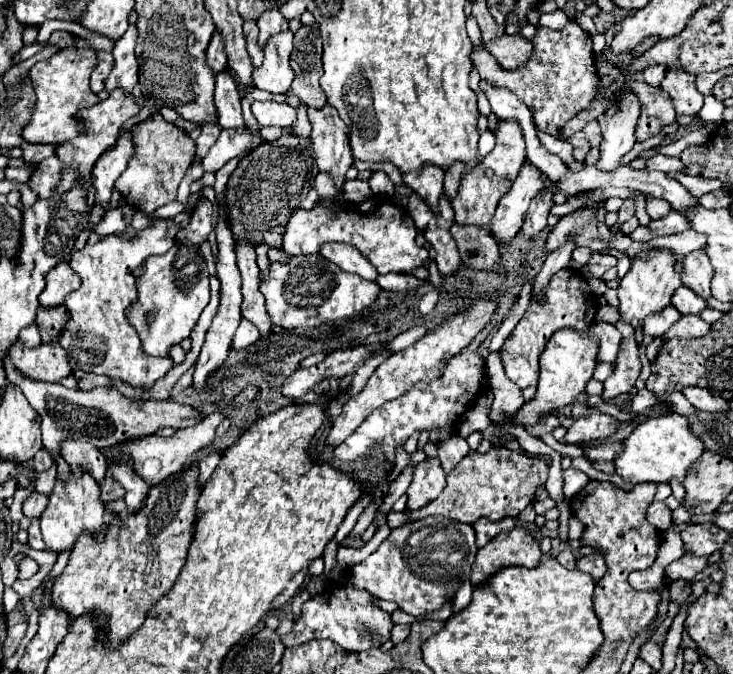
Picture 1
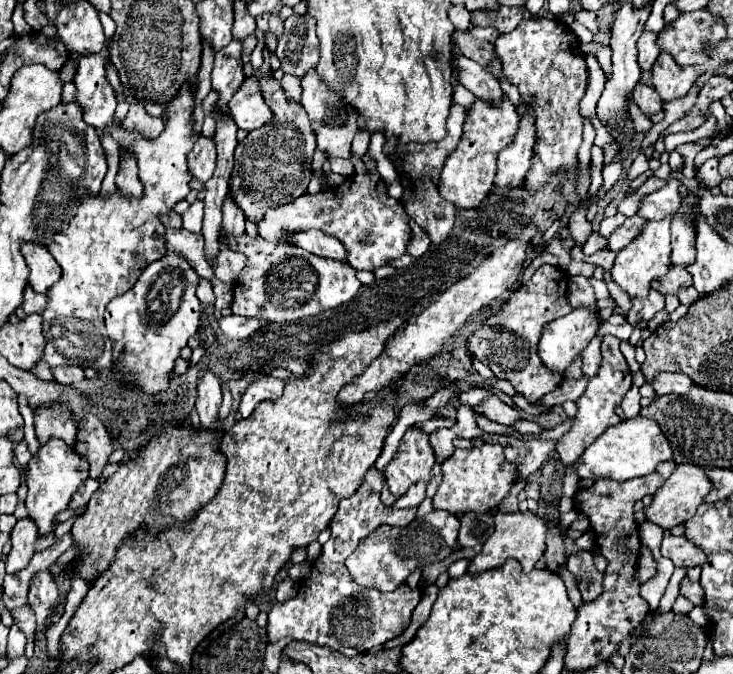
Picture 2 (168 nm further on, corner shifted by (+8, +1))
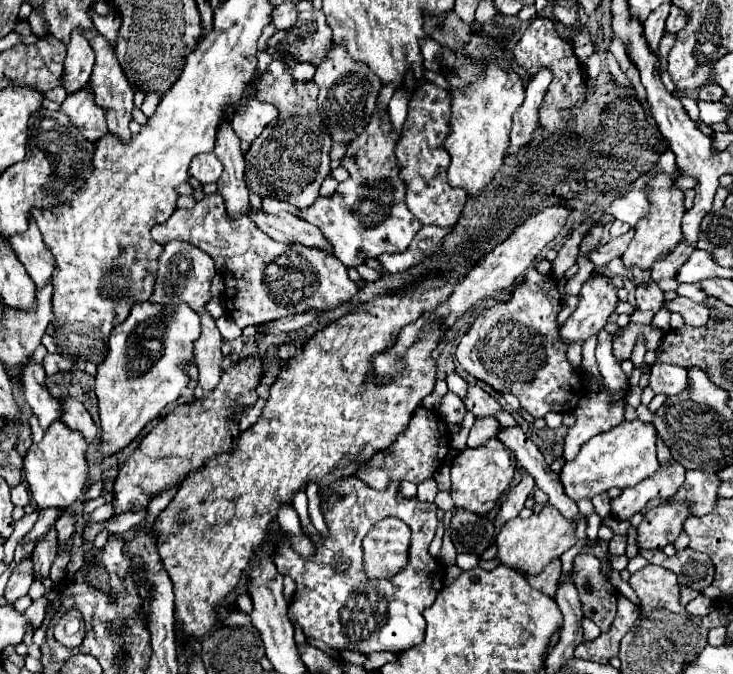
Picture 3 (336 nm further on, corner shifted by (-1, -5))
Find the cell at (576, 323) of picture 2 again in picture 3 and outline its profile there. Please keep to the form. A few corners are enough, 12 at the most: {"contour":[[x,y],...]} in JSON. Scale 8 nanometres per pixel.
{"contour":[[609,274],[583,282],[579,304],[559,330],[569,344],[607,324],[619,302]]}

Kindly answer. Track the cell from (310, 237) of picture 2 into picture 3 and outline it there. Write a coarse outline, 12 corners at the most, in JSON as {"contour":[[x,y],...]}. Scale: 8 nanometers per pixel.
{"contour":[[247,212],[257,228],[283,244],[333,252],[321,230],[293,216]]}

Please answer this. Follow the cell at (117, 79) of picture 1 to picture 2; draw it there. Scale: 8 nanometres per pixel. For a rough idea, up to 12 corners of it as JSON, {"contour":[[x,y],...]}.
{"contour":[[108,50],[80,58],[74,76],[84,120],[112,124],[114,88]]}

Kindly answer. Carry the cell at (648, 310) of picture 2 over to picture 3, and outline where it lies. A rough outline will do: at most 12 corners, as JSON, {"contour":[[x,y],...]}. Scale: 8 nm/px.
{"contour":[[657,282],[641,284],[635,292],[637,308],[659,312],[663,292]]}

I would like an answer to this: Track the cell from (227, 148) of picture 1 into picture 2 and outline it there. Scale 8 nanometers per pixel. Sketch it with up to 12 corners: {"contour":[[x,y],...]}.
{"contour":[[200,136],[188,152],[188,170],[208,182],[216,166],[216,144]]}

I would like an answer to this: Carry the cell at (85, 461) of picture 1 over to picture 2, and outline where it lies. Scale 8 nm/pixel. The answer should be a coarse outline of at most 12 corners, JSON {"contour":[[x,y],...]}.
{"contour":[[62,404],[38,408],[34,428],[40,444],[62,438],[76,446],[76,422]]}

